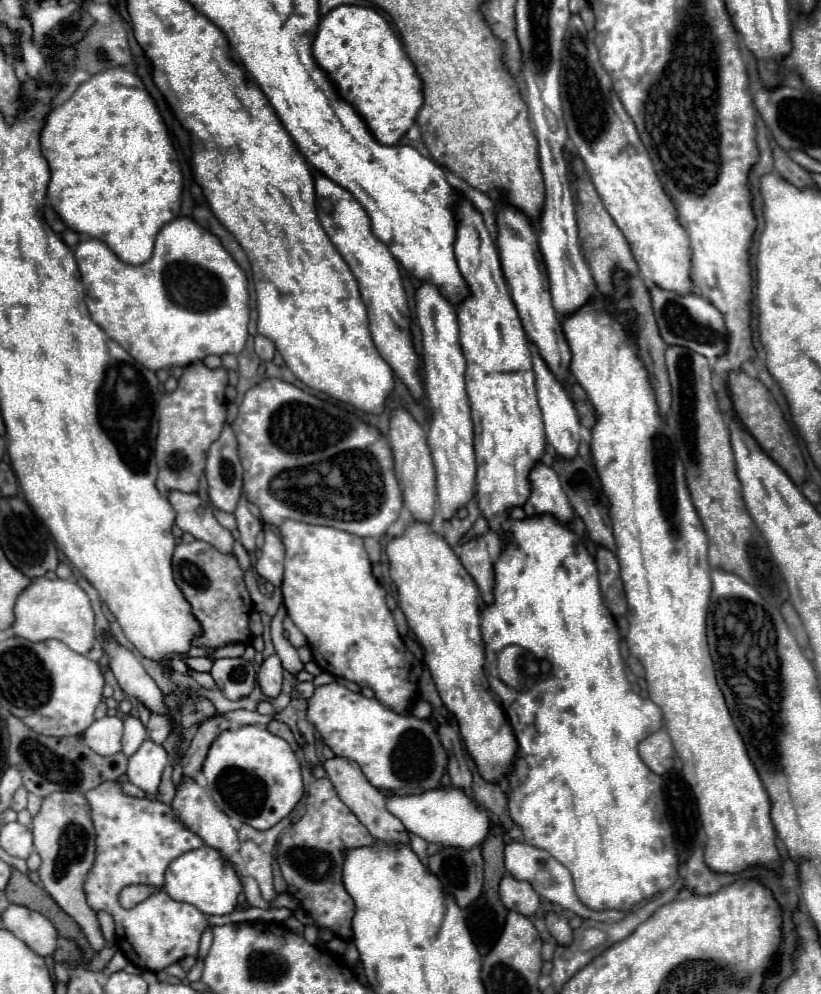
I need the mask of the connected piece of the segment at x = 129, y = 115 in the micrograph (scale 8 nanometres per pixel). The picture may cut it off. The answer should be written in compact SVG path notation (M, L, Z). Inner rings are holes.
M124 66L94 74L88 82L80 84L70 100L50 110L40 144L52 172L47 198L64 224L106 242L122 262L146 262L154 252L158 230L180 214L182 170L166 124L140 76L128 72Z

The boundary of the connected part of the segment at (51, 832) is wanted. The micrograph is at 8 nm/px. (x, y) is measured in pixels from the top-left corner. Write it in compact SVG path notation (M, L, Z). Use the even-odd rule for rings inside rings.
M80 792L48 794L42 800L40 812L32 820L32 834L34 834L34 848L42 858L42 864L38 868L40 884L56 900L56 904L80 924L90 946L94 950L102 950L104 938L98 926L98 918L96 918L96 912L90 910L90 906L86 904L86 896L82 890L88 868L92 868L94 856L96 856L94 826L90 820L90 806L84 794Z

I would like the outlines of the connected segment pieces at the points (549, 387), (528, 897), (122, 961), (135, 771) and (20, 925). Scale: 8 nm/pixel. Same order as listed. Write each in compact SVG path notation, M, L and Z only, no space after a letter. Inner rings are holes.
M530 342L532 348L532 362L534 362L534 374L536 374L536 390L538 390L538 404L542 408L542 416L544 416L544 428L546 428L546 440L548 446L566 456L572 458L576 454L578 442L580 442L580 422L578 422L578 414L574 410L570 392L566 390L566 386L550 372L550 368L546 366L546 362L542 360L542 356L536 352L534 344Z
M504 874L500 882L500 898L508 910L532 916L540 906L540 896L530 886L530 882L516 880L512 874Z
M116 952L114 954L114 958L110 960L110 964L108 964L108 968L104 970L104 974L108 976L108 974L112 974L112 972L118 972L118 970L122 970L124 966L128 964L128 960L126 960L126 956L122 954L122 952Z
M146 740L136 750L136 754L128 758L128 780L140 786L144 792L156 794L166 764L168 764L168 752L160 744Z
M10 904L2 912L2 922L6 930L10 930L14 936L24 940L36 954L40 956L54 954L58 932L42 914L26 906Z

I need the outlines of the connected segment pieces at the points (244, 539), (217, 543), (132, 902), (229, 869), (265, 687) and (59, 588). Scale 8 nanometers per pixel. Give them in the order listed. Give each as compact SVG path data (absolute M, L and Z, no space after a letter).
M246 496L240 498L238 508L234 512L236 520L238 520L238 530L240 530L240 542L244 544L244 548L248 552L252 552L256 548L256 536L262 530L262 522L258 518L252 516L252 512L248 510L248 500Z
M172 490L168 494L168 500L176 510L176 526L182 532L188 532L198 540L212 544L222 554L232 554L232 534L216 522L212 510L202 502L198 494L184 494Z
M126 886L122 892L120 892L120 904L124 908L134 908L136 904L140 904L142 900L146 900L150 894L154 894L158 888L154 886Z
M210 846L184 852L176 860L172 860L166 870L166 884L162 890L172 900L192 904L208 916L222 916L234 912L238 906L238 898L244 892L242 878L240 874L236 874L232 862L226 860L220 850L214 850Z
M278 656L266 658L260 666L260 672L258 672L256 680L258 680L258 686L260 686L264 696L276 698L282 690L283 682L283 667L280 664L280 658Z
M34 578L30 586L18 596L14 616L16 620L10 632L18 638L26 638L30 642L44 642L54 638L64 642L78 654L88 654L94 646L94 612L90 606L90 598L72 578Z

